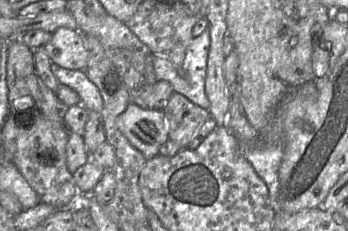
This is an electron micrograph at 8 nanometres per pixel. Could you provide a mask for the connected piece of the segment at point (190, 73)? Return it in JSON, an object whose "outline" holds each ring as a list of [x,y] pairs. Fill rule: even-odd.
{"outline":[[[207,28],[201,35],[192,39],[181,67],[176,68],[170,59],[154,54],[153,66],[157,81],[169,82],[174,92],[208,109],[210,102],[206,95],[205,84],[209,51],[210,32]]]}

